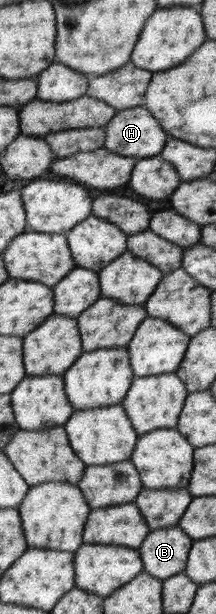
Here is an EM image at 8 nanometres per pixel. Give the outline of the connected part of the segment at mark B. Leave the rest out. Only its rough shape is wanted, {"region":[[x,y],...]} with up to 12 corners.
{"region":[[180,525],[150,531],[144,571],[162,580],[184,572],[194,542]]}

